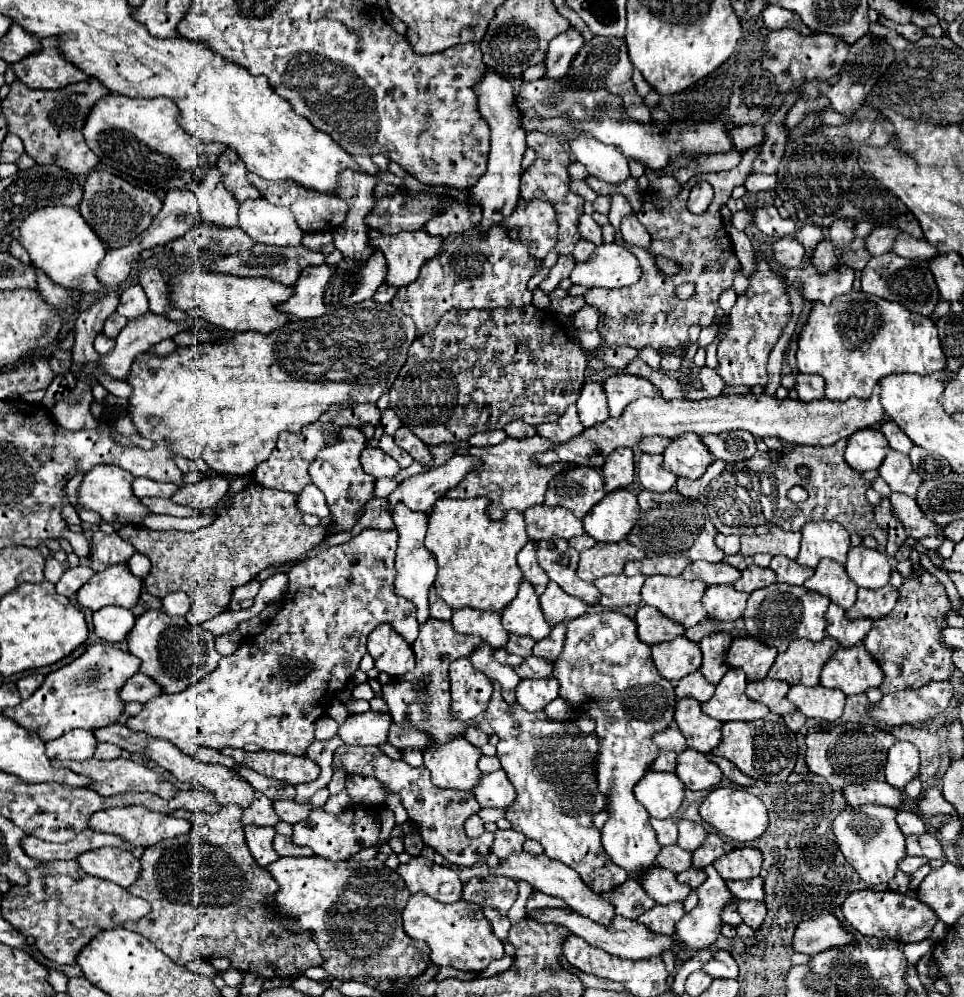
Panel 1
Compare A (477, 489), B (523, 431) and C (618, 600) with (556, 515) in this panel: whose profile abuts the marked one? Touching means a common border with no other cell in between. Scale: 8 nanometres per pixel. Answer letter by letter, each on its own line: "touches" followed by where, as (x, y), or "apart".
A: touches (532, 505)
B: apart
C: apart

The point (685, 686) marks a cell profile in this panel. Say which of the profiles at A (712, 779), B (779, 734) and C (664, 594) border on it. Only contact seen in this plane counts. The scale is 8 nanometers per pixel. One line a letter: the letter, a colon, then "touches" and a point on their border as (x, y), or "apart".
A: apart
B: apart
C: apart

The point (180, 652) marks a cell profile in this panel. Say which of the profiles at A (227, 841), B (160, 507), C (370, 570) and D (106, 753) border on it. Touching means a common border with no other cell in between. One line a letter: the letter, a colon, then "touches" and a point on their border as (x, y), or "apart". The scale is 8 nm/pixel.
A: apart
B: apart
C: touches (195, 683)
D: apart

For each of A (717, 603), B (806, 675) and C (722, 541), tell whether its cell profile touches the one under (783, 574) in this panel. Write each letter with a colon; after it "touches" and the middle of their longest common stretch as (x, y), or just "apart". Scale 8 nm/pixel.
A: apart
B: apart
C: apart

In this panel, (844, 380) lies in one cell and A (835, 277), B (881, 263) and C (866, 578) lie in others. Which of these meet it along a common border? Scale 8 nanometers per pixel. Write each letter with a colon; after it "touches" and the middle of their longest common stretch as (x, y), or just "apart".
A: touches (833, 299)
B: touches (897, 302)
C: apart

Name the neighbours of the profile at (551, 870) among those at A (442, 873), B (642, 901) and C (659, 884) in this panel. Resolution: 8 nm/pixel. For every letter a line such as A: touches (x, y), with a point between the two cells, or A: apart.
A: apart
B: touches (610, 901)
C: apart

